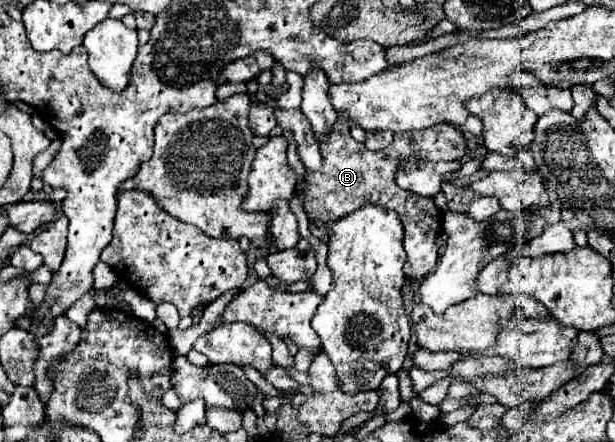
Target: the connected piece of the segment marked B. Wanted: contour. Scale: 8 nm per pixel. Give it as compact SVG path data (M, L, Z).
M343 118L333 124L333 130L325 140L319 142L321 150L321 168L317 172L305 172L299 190L295 196L301 200L303 210L311 224L329 224L335 222L365 204L375 204L387 210L395 210L403 222L405 238L403 246L407 252L407 262L403 266L405 276L423 280L435 264L437 264L437 246L435 240L442 229L442 214L435 205L433 198L413 196L399 188L395 180L395 172L399 162L409 156L419 156L419 160L459 160L467 152L467 140L463 132L452 124L437 124L433 128L421 132L399 132L393 136L393 142L385 150L367 150L365 144L355 142L349 134L349 126Z

